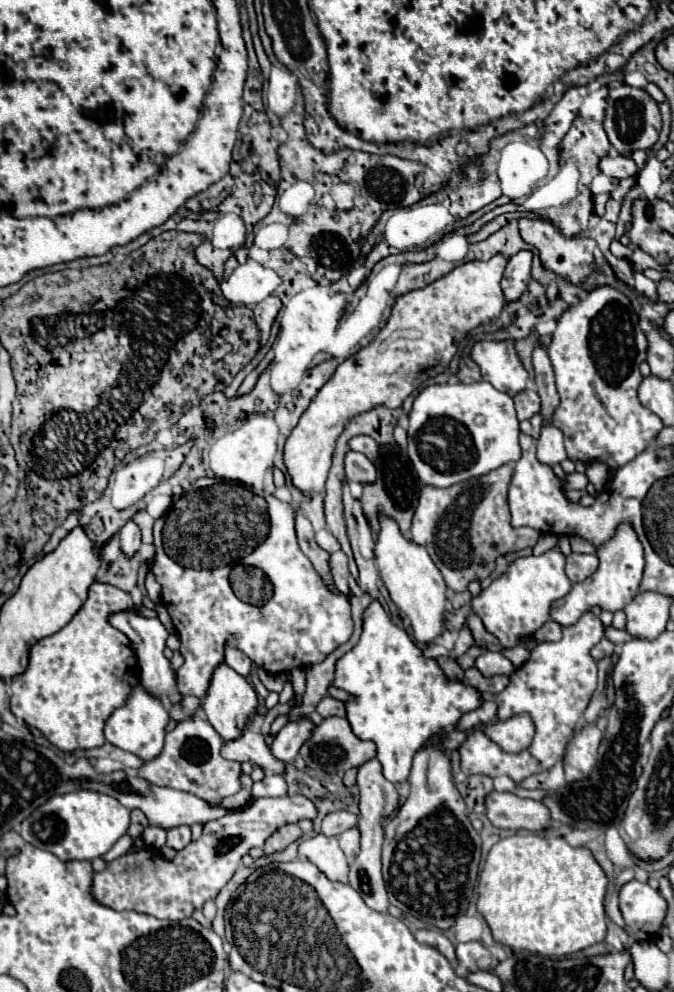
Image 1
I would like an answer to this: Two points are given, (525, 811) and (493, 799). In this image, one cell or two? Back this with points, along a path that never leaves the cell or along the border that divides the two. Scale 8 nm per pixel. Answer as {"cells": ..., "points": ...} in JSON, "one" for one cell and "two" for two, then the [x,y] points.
{"cells":"one","points":[[509,809]]}

